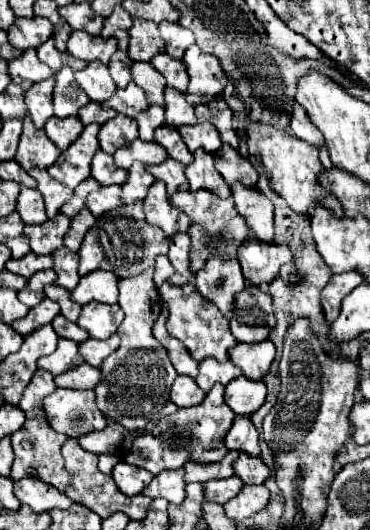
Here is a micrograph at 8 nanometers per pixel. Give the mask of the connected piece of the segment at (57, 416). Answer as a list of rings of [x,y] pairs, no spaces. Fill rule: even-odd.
[[[55,389],[45,397],[43,409],[49,425],[67,437],[79,437],[87,431],[103,429],[107,425],[105,415],[95,403],[93,389]]]

